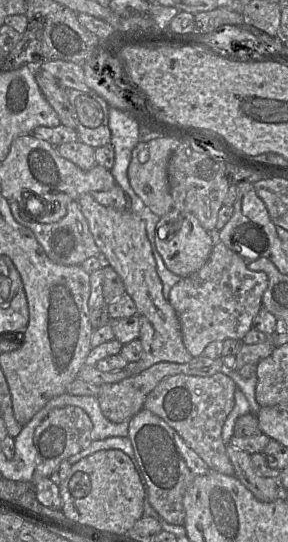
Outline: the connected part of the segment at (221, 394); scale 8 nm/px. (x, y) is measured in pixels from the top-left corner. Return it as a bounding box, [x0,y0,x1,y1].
[143,372,236,476]

